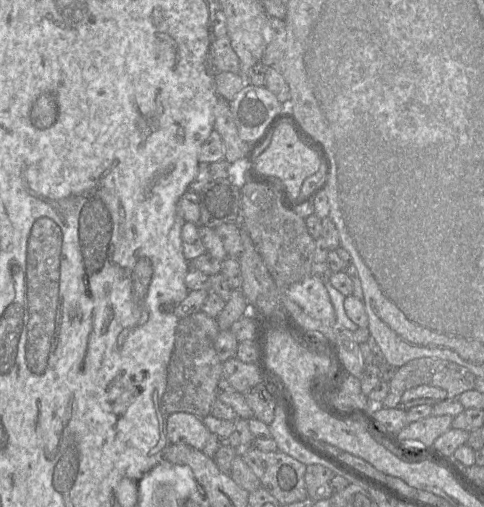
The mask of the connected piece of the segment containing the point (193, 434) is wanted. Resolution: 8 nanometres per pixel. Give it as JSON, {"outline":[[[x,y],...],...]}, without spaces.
{"outline":[[[177,412],[167,417],[166,435],[171,444],[186,444],[202,451],[210,434],[203,421],[193,414]]]}

